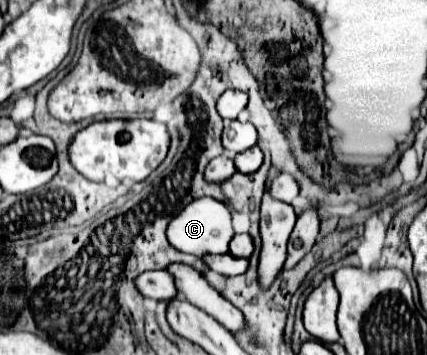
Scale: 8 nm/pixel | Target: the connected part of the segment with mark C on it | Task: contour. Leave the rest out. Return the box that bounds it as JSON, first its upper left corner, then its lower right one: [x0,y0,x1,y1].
[167,197,235,259]

